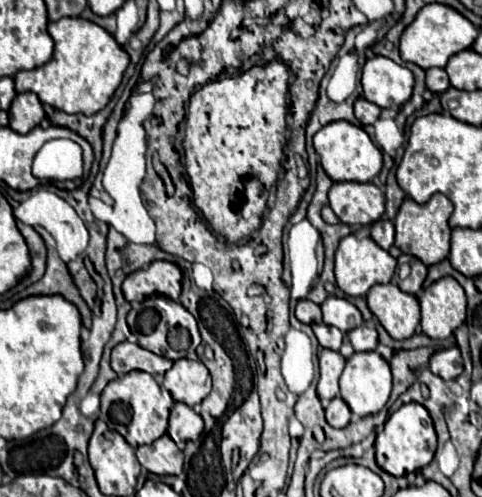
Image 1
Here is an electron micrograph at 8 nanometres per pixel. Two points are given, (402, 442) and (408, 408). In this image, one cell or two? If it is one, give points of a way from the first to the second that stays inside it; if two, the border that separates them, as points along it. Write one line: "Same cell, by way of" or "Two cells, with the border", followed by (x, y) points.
Same cell, by way of (404, 440)

